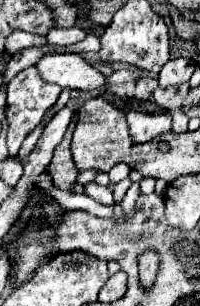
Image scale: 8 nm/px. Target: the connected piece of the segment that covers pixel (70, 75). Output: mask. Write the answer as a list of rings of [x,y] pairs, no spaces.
[[[44,54],[34,66],[46,82],[54,82],[62,88],[98,90],[106,84],[106,76],[80,54]]]

